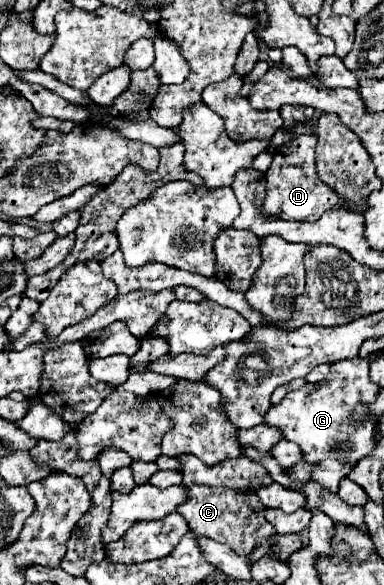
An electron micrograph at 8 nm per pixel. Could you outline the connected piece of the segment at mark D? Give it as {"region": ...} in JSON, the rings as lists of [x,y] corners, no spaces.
{"region":[[[301,133],[293,141],[279,147],[273,155],[273,163],[265,173],[267,179],[267,197],[263,203],[265,215],[281,217],[285,221],[315,221],[327,209],[337,203],[337,195],[317,177],[315,173],[315,147],[317,139],[313,135]]]}

